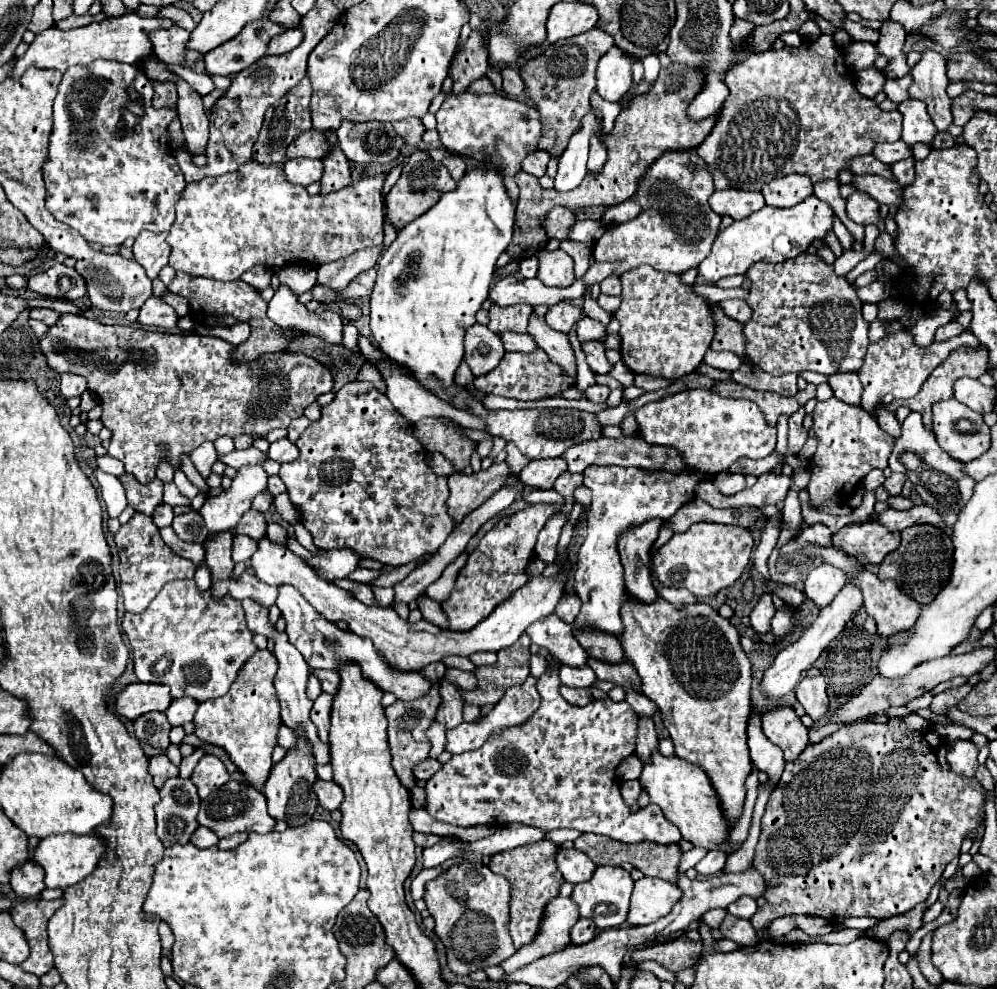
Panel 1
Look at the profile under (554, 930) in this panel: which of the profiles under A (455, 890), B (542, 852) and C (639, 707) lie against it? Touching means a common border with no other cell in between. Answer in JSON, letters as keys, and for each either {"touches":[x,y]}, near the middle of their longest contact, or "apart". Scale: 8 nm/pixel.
{"A":{"touches":[508,957]},"B":{"touches":[539,922]},"C":"apart"}

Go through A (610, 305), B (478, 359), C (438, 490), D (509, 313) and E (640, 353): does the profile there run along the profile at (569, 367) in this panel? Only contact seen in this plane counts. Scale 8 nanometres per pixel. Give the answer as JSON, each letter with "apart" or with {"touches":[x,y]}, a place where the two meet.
{"A":"apart","B":"apart","C":"apart","D":{"touches":[528,322]},"E":"apart"}

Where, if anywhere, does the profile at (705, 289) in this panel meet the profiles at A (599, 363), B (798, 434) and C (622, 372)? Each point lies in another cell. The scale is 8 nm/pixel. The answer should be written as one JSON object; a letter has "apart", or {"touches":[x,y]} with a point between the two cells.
{"A":"apart","B":"apart","C":"apart"}

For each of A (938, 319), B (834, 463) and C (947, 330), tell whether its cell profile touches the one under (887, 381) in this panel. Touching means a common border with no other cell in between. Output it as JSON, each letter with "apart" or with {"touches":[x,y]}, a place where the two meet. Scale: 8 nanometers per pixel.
{"A":{"touches":[915,340]},"B":{"touches":[865,410]},"C":{"touches":[948,338]}}

